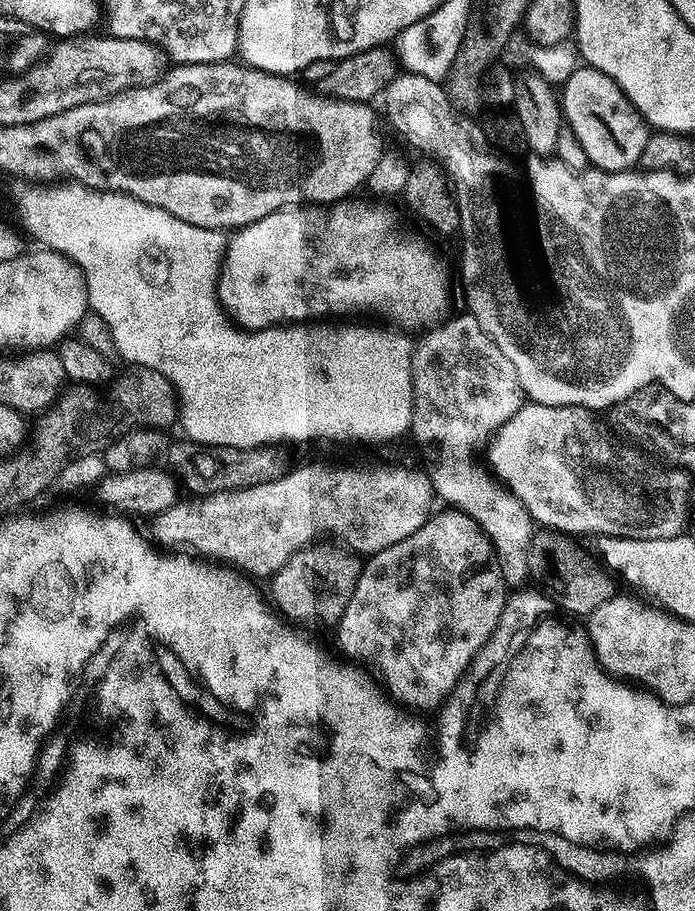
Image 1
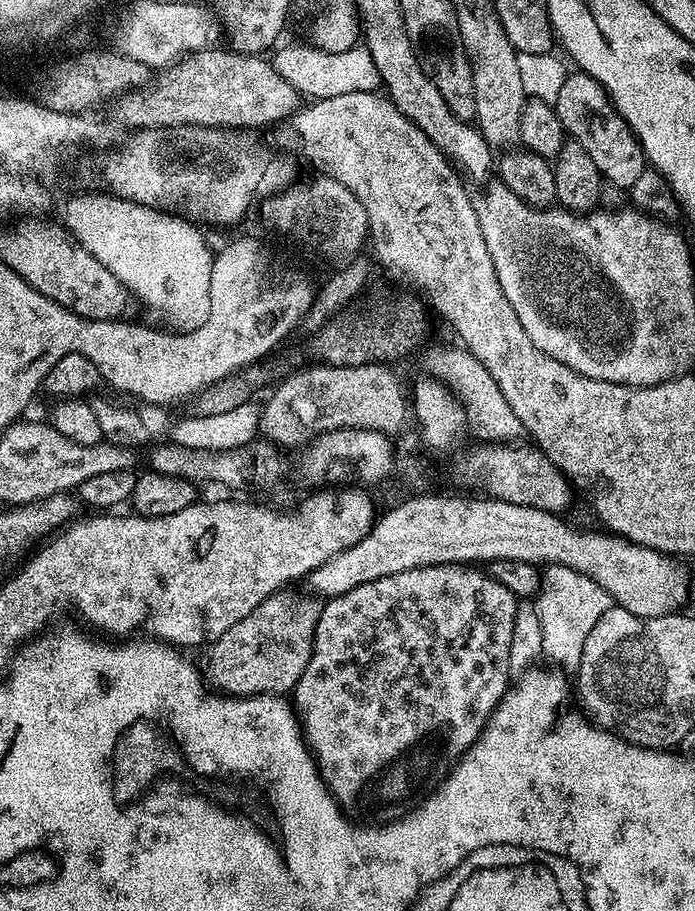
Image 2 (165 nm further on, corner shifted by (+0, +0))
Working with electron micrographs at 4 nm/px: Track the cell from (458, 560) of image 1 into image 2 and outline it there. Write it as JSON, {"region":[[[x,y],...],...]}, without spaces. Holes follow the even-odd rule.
{"region":[[[439,564],[438,566],[422,566],[414,570],[402,570],[402,574],[390,574],[360,586],[354,586],[354,590],[350,590],[341,596],[331,597],[321,607],[318,626],[316,627],[314,642],[312,643],[310,662],[306,662],[306,670],[302,670],[302,678],[296,683],[294,689],[294,697],[296,696],[296,700],[294,699],[294,711],[299,719],[305,741],[315,759],[316,767],[320,769],[321,778],[323,778],[329,792],[331,792],[337,804],[340,805],[345,813],[372,812],[375,808],[382,807],[383,804],[400,804],[403,800],[410,799],[427,780],[433,779],[432,781],[435,781],[449,765],[459,760],[468,751],[468,747],[480,737],[480,731],[488,724],[488,719],[491,718],[493,710],[498,706],[498,702],[504,696],[504,693],[508,691],[510,687],[510,673],[508,670],[508,663],[510,662],[510,637],[514,634],[514,614],[516,613],[518,598],[510,590],[506,590],[506,586],[502,586],[502,582],[498,582],[495,578],[488,575],[487,571],[480,569],[479,572],[478,569],[479,567],[476,566],[465,566],[462,564]]]}

